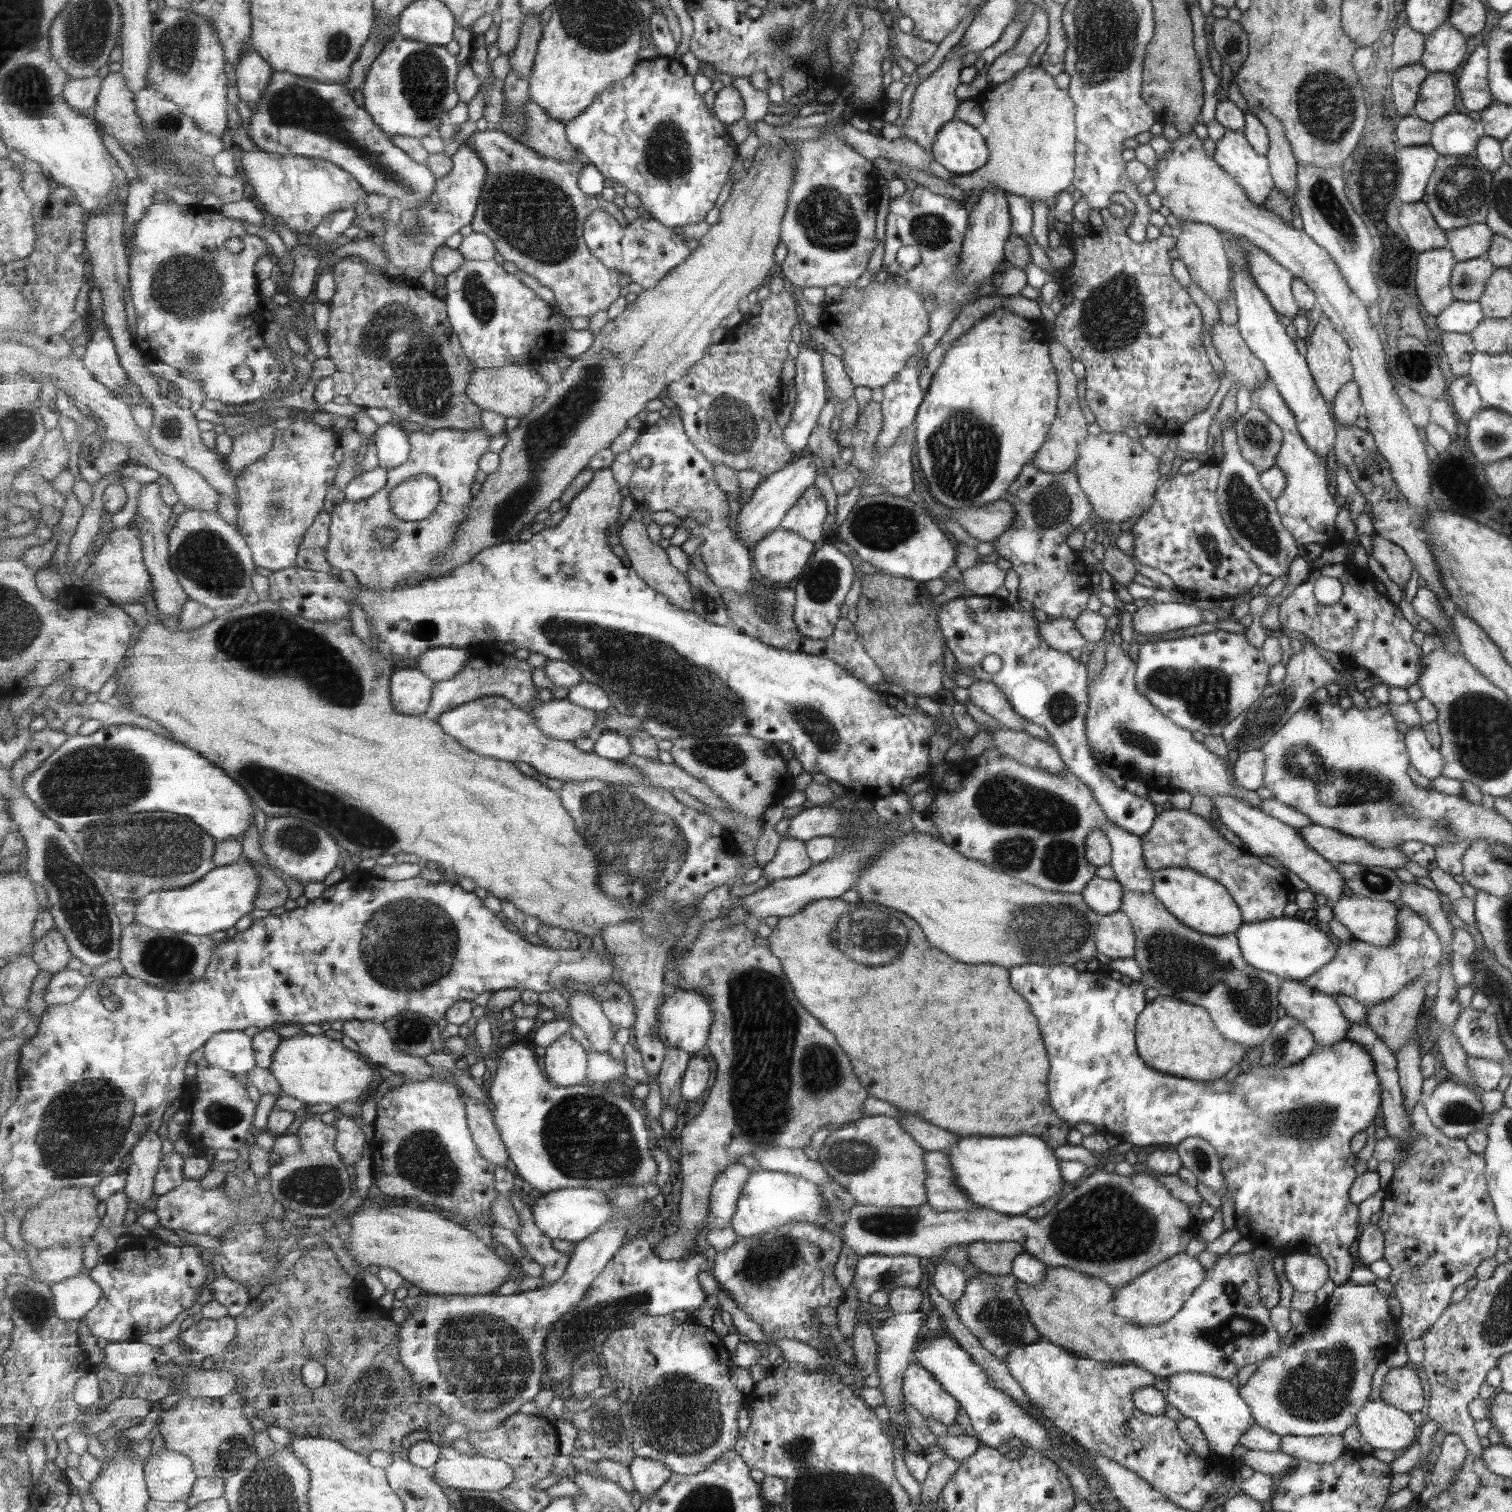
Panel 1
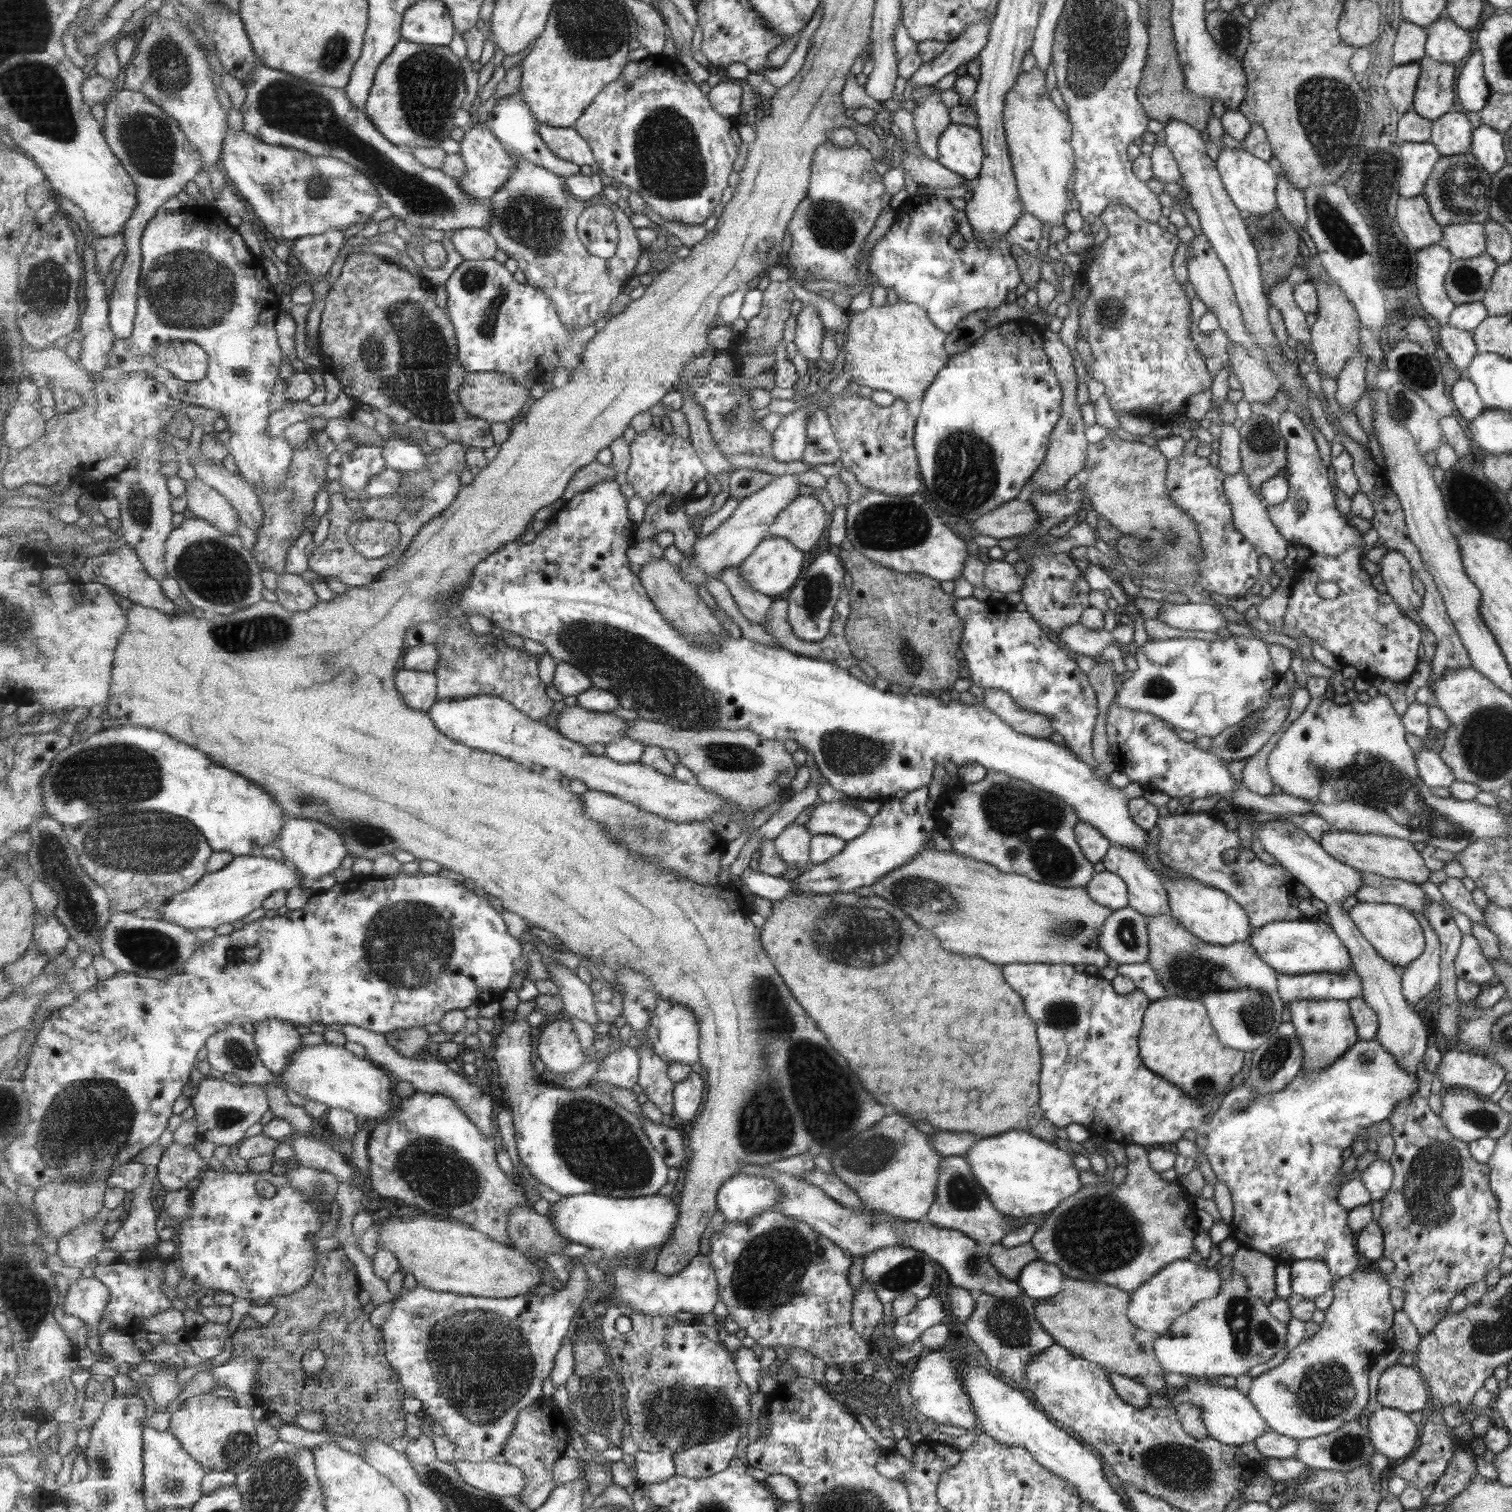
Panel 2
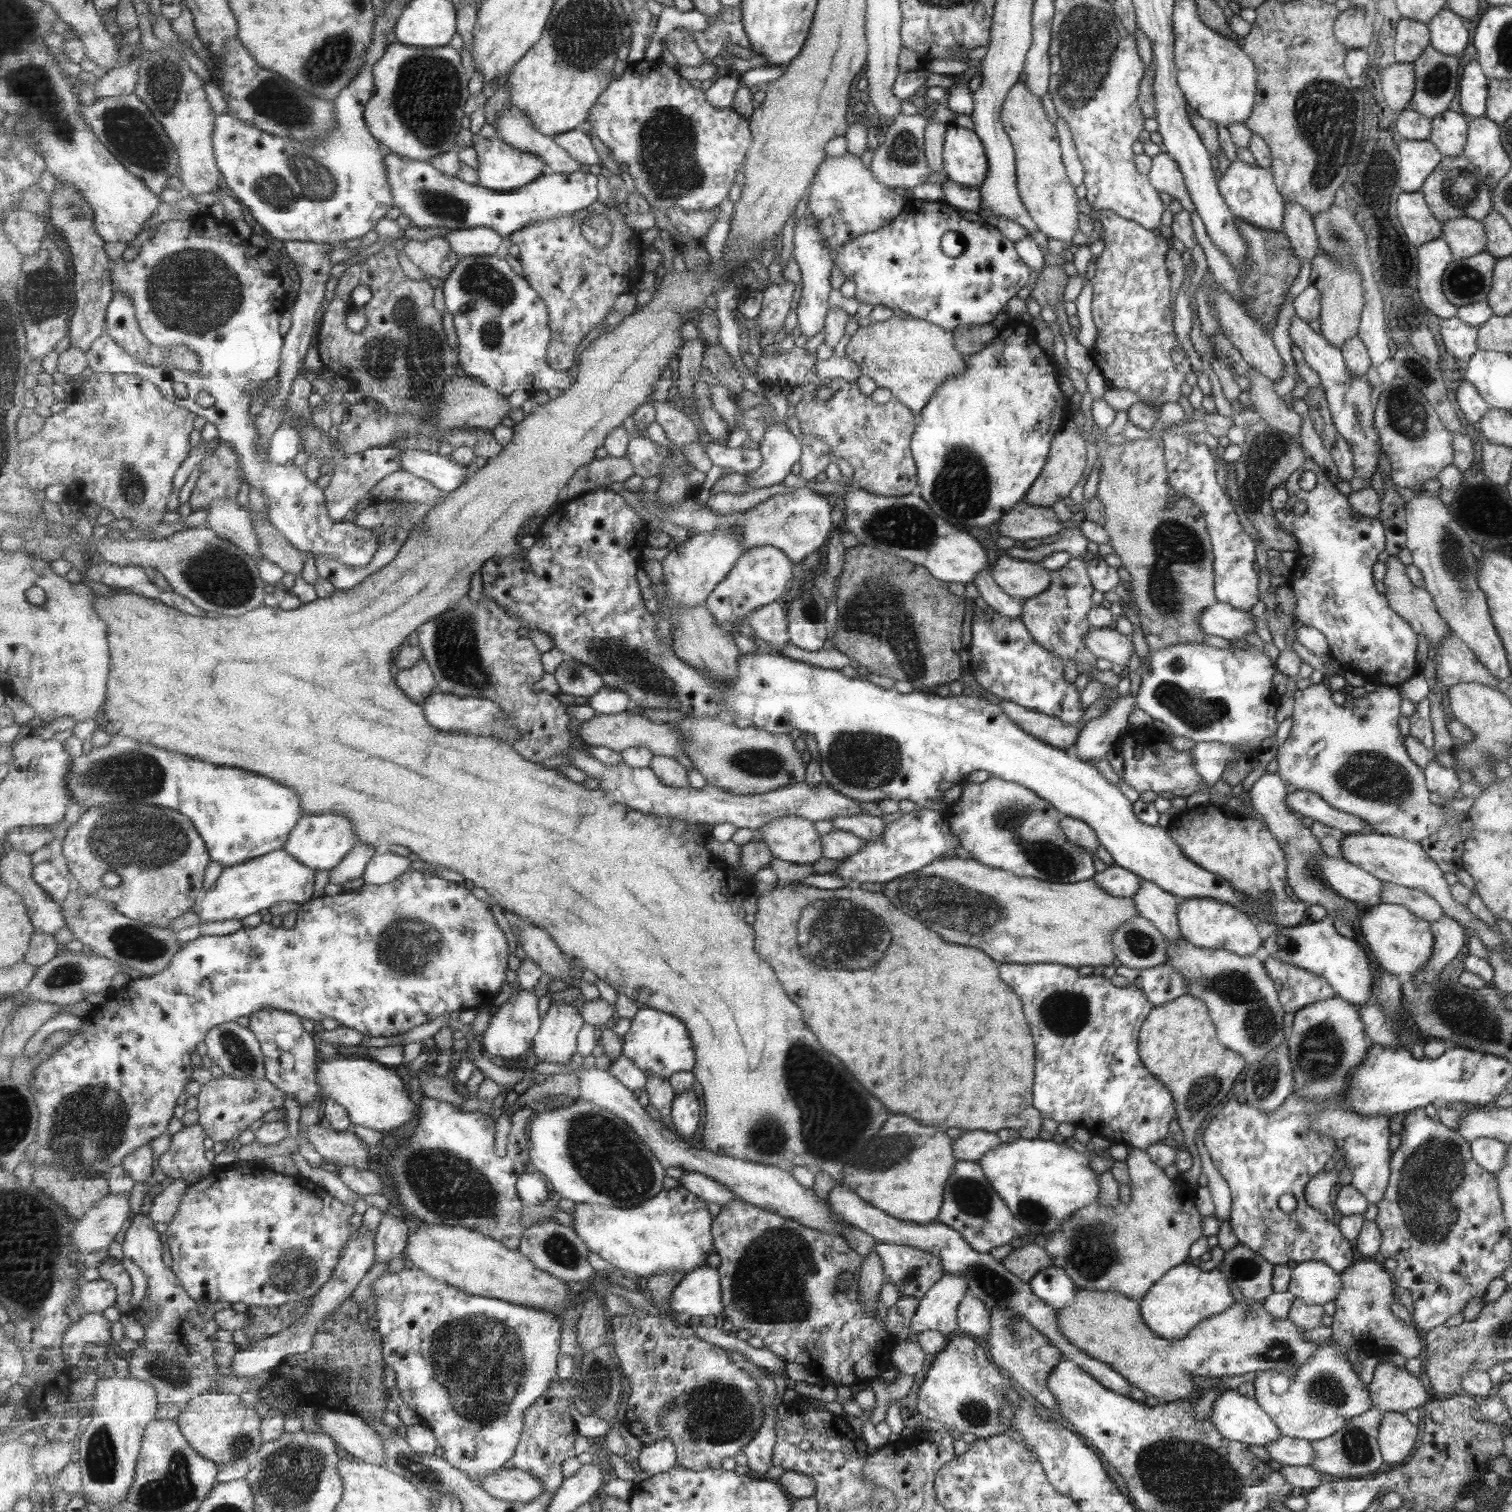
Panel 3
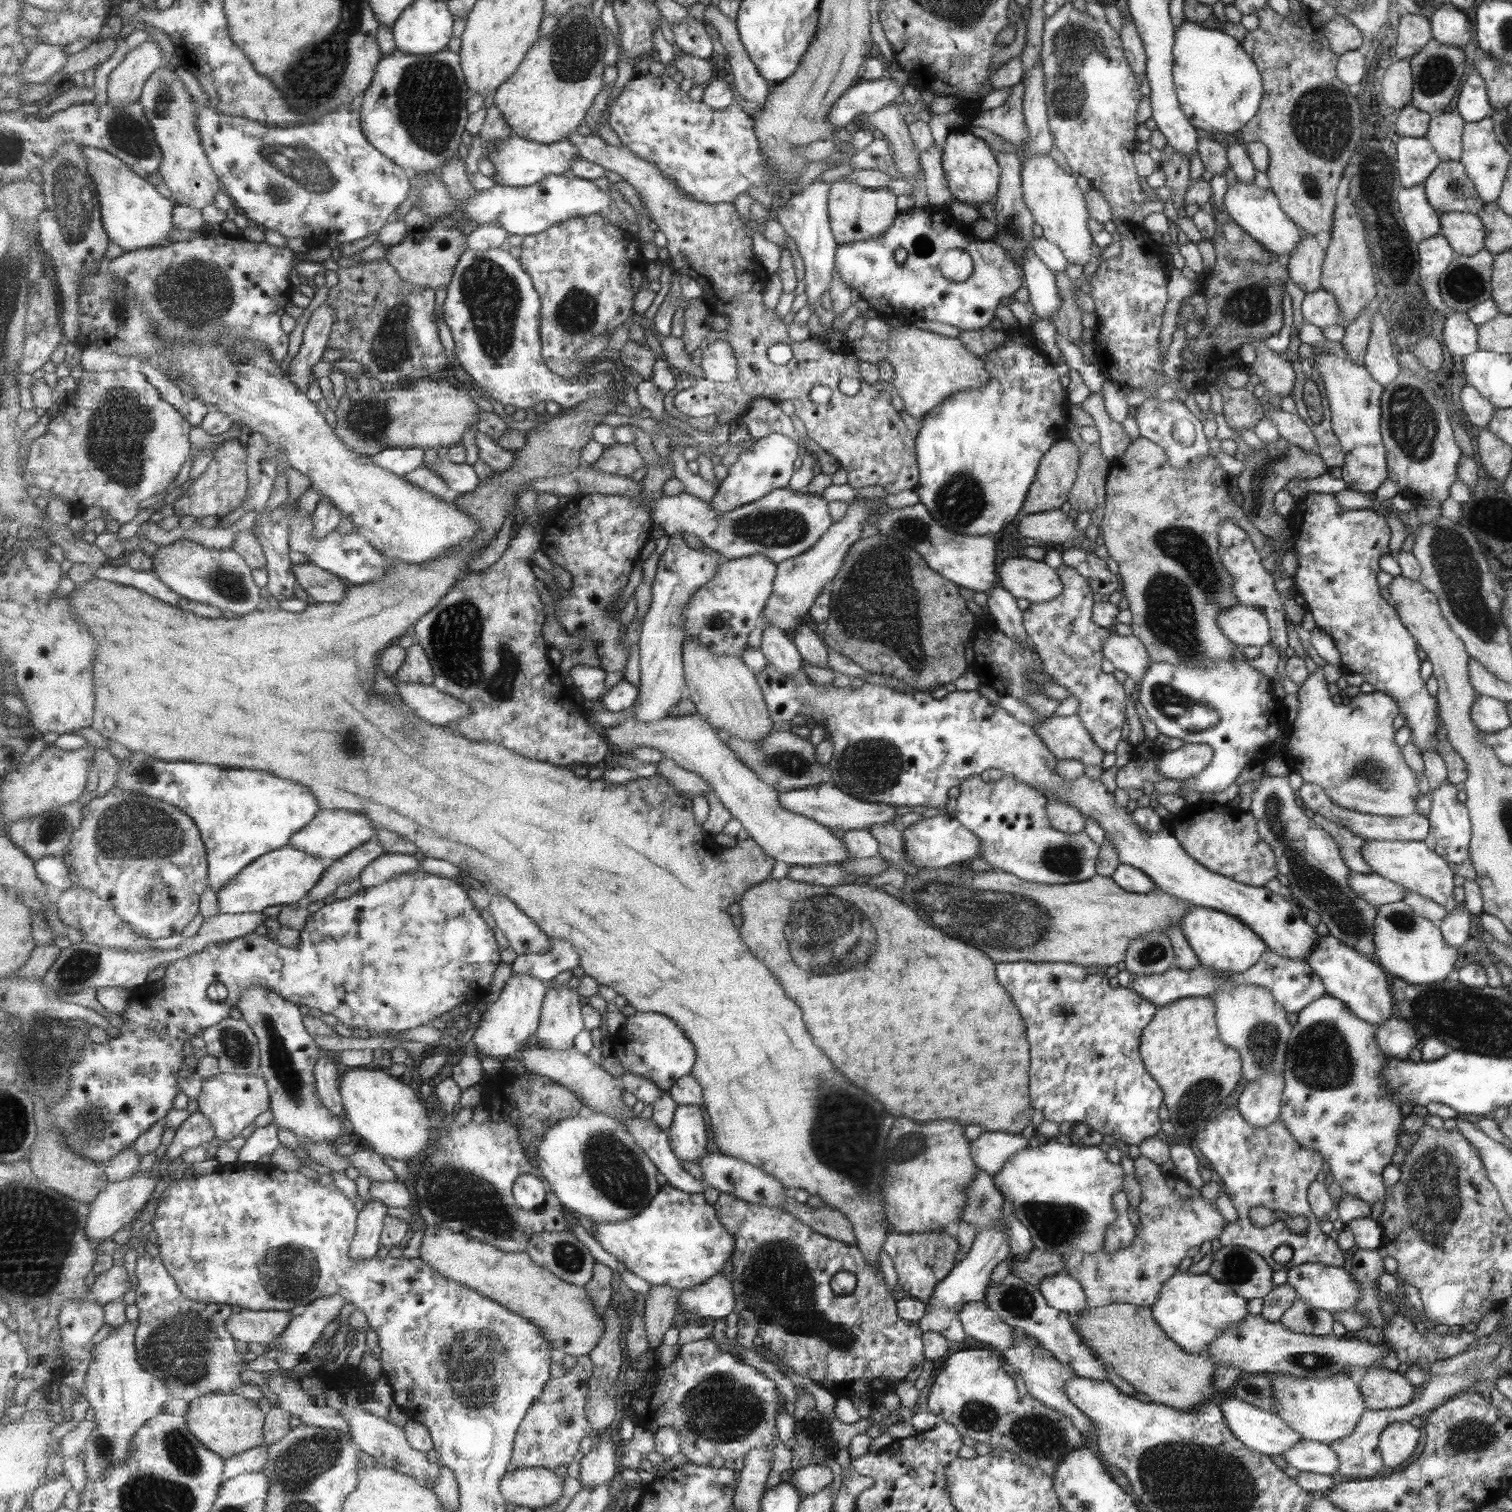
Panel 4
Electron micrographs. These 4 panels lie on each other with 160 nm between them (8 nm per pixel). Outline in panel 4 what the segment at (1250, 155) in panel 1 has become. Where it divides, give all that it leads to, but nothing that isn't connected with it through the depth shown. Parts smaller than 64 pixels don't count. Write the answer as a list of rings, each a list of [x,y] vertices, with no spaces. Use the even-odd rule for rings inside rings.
[[[1236,178],[1235,182],[1221,196],[1223,196],[1222,210],[1225,210],[1231,220],[1247,233],[1249,238],[1253,238],[1263,250],[1267,250],[1267,252],[1286,260],[1293,252],[1293,248],[1299,244],[1301,231],[1282,212],[1282,208],[1278,204],[1278,198],[1274,192],[1271,192],[1271,189],[1263,190],[1257,188],[1255,184],[1239,182]]]

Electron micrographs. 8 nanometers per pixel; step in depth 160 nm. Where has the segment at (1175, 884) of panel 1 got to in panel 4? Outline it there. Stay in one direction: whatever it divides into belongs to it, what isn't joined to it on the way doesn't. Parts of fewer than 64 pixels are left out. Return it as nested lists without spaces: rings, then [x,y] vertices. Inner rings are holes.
[[[1189,907],[1180,920],[1182,936],[1197,955],[1198,962],[1205,968],[1240,973],[1258,962],[1265,954],[1267,944],[1237,917],[1227,913],[1205,908]]]

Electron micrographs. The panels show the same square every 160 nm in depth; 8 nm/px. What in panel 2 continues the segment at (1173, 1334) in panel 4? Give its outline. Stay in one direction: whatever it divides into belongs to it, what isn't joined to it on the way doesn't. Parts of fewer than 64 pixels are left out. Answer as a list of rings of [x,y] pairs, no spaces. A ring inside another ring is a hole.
[[[1189,1259],[1176,1260],[1161,1268],[1155,1276],[1147,1280],[1142,1287],[1131,1291],[1129,1306],[1126,1308],[1126,1315],[1135,1328],[1142,1330],[1145,1334],[1158,1336],[1169,1330],[1170,1324],[1179,1315],[1186,1313],[1198,1300],[1208,1299],[1219,1290],[1221,1278],[1217,1276],[1216,1269],[1201,1268],[1191,1264]]]

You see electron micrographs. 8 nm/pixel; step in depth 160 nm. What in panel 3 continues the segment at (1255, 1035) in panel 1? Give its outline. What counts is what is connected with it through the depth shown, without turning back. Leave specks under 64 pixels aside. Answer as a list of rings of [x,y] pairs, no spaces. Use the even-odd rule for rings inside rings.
[[[1182,937],[1174,943],[1165,941],[1164,962],[1178,972],[1186,993],[1198,997],[1209,1009],[1218,1040],[1227,1049],[1239,1053],[1250,1065],[1286,1038],[1281,1025],[1284,1009],[1278,1001],[1278,991],[1264,962],[1254,953],[1239,956],[1228,950],[1199,948]]]

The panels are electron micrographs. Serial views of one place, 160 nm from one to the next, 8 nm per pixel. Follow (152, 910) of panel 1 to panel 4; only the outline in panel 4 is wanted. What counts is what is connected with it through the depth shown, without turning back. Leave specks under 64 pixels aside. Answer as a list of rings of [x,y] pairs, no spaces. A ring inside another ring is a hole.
[[[291,844],[274,850],[246,866],[233,880],[218,890],[220,912],[247,914],[263,912],[269,906],[298,903],[309,896],[329,865],[327,860],[307,854]]]

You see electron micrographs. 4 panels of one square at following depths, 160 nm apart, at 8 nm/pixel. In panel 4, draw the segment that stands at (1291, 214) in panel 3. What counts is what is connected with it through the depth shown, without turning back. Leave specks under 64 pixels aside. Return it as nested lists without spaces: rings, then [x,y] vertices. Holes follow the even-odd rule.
[[[1301,233],[1299,244],[1286,258],[1285,266],[1288,268],[1288,278],[1297,284],[1304,292],[1308,293],[1320,288],[1320,269],[1324,253],[1313,236]]]

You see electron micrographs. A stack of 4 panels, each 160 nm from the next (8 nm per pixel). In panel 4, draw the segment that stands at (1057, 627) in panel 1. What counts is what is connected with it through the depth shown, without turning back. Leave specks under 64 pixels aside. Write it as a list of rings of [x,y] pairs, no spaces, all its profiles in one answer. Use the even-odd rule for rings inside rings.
[[[1109,633],[1102,642],[1103,658],[1111,662],[1116,670],[1128,675],[1133,682],[1138,682],[1151,664],[1145,647],[1135,636],[1120,636]]]

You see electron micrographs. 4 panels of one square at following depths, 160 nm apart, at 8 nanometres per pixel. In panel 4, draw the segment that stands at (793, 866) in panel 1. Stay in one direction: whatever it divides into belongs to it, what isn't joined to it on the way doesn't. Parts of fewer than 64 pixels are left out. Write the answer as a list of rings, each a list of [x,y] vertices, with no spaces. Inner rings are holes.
[[[699,712],[679,717],[673,715],[655,722],[639,722],[632,717],[617,726],[602,730],[605,732],[604,738],[621,752],[631,754],[639,747],[656,748],[663,753],[665,759],[671,758],[679,766],[702,776],[723,805],[743,823],[745,830],[749,832],[749,838],[756,840],[776,860],[810,867],[837,863],[849,857],[843,843],[827,827],[785,810],[781,805],[779,791],[763,782],[753,769],[739,760],[718,730],[707,723]]]

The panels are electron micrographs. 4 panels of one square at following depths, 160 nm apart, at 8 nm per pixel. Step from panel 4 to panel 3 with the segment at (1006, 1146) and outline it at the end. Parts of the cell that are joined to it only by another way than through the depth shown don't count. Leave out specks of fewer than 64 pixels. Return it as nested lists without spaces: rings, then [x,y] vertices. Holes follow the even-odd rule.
[[[965,1132],[953,1140],[955,1161],[978,1163],[983,1154],[999,1144],[1001,1144],[999,1138],[991,1132]]]

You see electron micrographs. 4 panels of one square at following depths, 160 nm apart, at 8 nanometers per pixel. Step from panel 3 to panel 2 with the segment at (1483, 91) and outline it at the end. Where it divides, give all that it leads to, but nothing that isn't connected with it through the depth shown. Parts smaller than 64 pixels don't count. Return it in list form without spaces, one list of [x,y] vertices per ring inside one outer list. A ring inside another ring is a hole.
[[[1475,51],[1459,70],[1458,98],[1461,106],[1469,112],[1477,112],[1486,106],[1491,90],[1486,83],[1482,54]]]

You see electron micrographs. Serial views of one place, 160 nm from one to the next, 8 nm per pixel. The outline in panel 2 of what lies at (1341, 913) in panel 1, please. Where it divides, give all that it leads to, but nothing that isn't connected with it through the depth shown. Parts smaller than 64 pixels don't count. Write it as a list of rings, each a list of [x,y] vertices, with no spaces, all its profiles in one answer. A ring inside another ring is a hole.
[[[1355,903],[1347,912],[1357,930],[1374,949],[1375,952],[1390,962],[1395,969],[1400,971],[1411,960],[1415,960],[1425,950],[1425,938],[1419,923],[1409,910],[1392,904]]]

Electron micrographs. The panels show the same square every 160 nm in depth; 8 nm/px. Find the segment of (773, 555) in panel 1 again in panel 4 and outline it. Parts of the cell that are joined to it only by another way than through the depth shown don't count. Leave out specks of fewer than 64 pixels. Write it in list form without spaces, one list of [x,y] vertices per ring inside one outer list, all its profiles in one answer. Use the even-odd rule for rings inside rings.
[[[754,554],[735,560],[723,560],[718,574],[708,582],[687,605],[686,632],[700,643],[713,649],[715,654],[742,657],[749,647],[747,638],[753,630],[766,627],[764,611],[774,594],[778,578],[778,563],[770,556]]]

